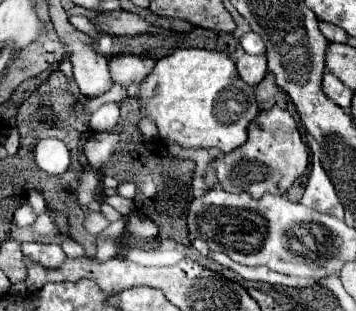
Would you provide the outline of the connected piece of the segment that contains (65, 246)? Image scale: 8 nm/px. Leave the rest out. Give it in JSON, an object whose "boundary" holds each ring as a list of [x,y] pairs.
{"boundary":[[[58,232],[58,238],[60,238],[60,246],[62,246],[62,250],[66,252],[66,256],[70,256],[70,258],[80,258],[80,256],[84,256],[82,246],[80,246],[78,242],[74,242],[70,236],[64,236],[64,234]]]}

